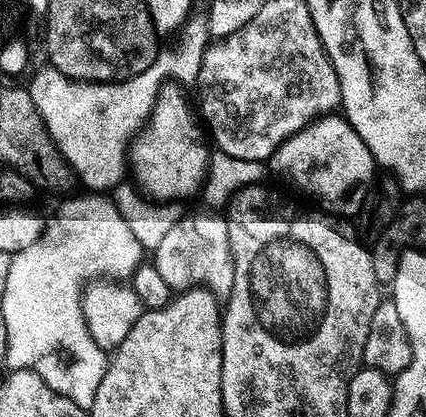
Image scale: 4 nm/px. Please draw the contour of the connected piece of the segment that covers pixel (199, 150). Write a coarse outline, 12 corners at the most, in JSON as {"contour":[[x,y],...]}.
{"contour":[[174,82],[129,151],[149,197],[197,193],[210,150]]}

